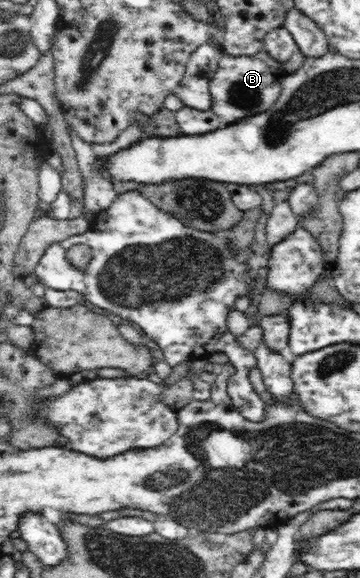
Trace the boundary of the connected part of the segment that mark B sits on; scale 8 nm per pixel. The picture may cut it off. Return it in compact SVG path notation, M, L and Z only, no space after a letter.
M264 50L253 56L221 57L210 82L211 109L222 123L227 124L261 114L269 110L279 98L282 80L287 74L281 68L281 62L271 58Z

